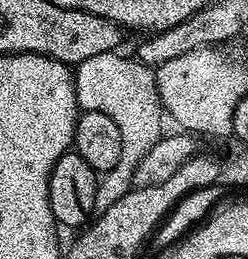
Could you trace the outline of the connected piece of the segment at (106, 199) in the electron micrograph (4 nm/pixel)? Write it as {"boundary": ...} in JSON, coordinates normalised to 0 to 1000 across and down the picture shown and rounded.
{"boundary":[[[480,197],[391,205],[391,220],[359,220],[343,236],[327,236],[294,274],[302,371],[319,394],[323,432],[371,425],[423,436],[423,452],[440,452],[472,479],[472,502],[488,510],[488,622],[472,622],[472,637],[456,653],[411,664],[383,764],[387,819],[440,807],[440,792],[456,792],[456,776],[488,776],[488,761],[504,761],[504,745],[536,734],[544,722],[536,668],[552,653],[552,637],[569,637],[569,606],[585,606],[585,591],[601,591],[601,575],[617,575],[617,560],[633,560],[633,544],[653,537],[665,517],[665,494],[657,494],[665,432],[633,344],[625,263],[589,259],[552,220],[528,216],[524,228],[520,216],[496,208]]]}

